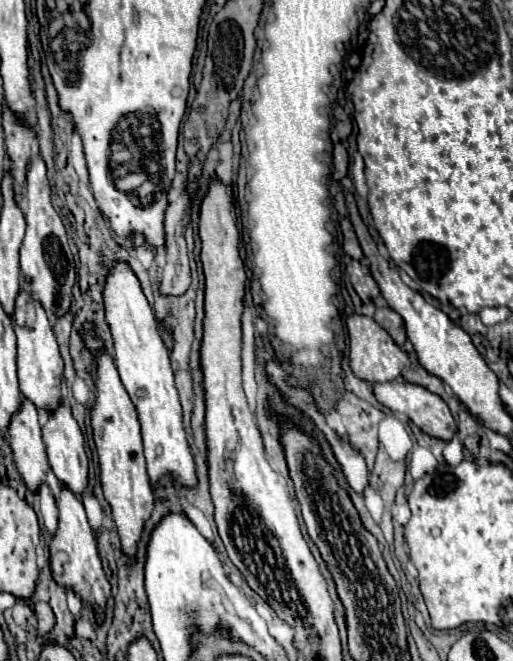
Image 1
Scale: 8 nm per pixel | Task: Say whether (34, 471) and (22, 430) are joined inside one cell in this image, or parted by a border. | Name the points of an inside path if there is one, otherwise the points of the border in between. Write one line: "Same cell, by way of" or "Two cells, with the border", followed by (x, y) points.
Same cell, by way of (34, 467)

